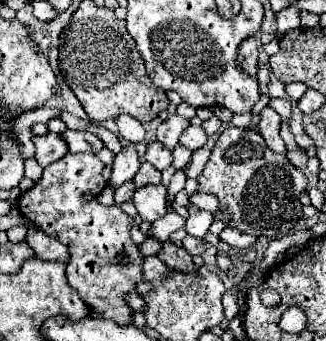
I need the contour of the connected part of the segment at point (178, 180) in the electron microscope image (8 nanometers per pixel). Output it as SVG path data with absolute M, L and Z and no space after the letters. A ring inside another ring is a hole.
M186 166L186 168L183 168L182 170L177 170L175 172L175 174L172 177L171 183L167 188L167 208L168 210L172 210L172 207L170 207L173 203L173 196L176 195L176 193L178 193L180 190L182 190L185 187L185 183L186 183L186 170L189 167Z

